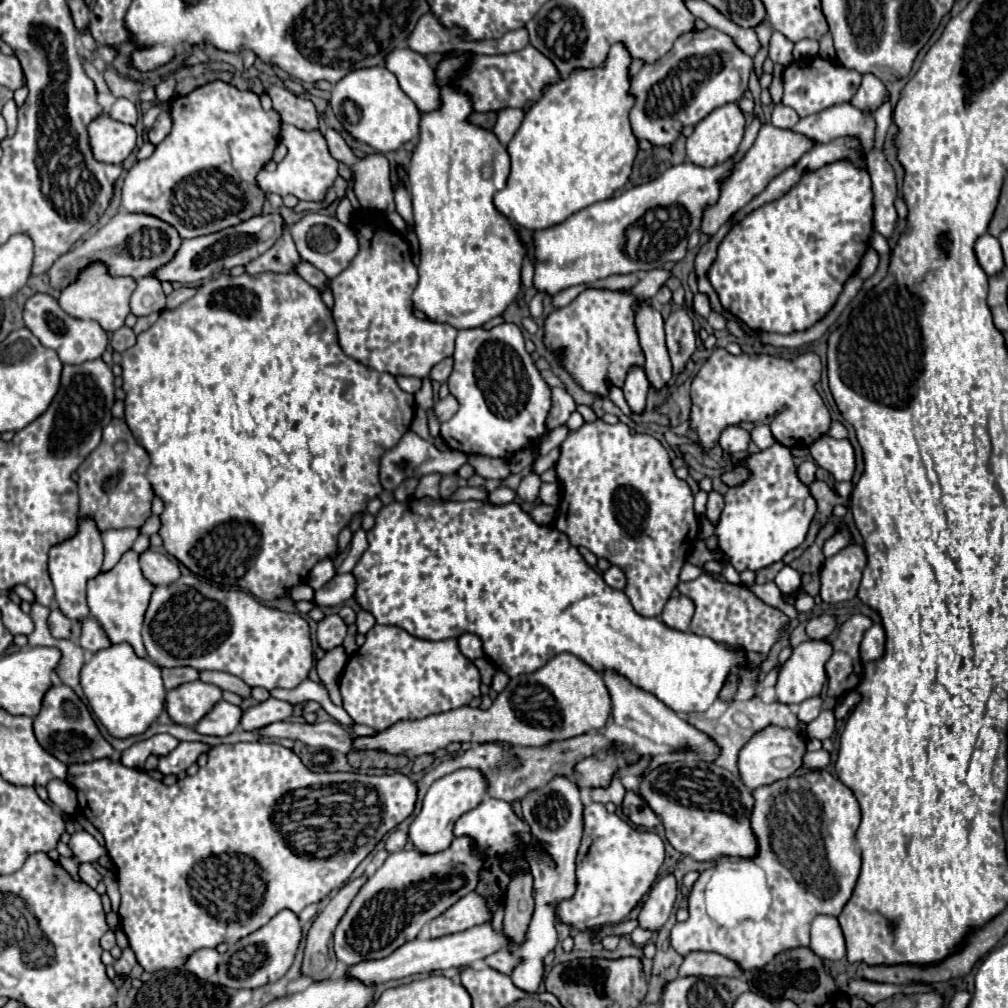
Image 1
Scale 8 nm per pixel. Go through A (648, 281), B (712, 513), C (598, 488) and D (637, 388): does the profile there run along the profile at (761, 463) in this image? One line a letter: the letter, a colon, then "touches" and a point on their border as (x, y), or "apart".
A: apart
B: touches (719, 513)
C: touches (698, 528)
D: apart

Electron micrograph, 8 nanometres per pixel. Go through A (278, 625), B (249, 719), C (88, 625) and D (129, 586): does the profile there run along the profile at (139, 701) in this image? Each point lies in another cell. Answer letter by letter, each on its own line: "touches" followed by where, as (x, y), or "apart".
A: touches (154, 662)
B: apart
C: touches (101, 648)
D: touches (131, 646)

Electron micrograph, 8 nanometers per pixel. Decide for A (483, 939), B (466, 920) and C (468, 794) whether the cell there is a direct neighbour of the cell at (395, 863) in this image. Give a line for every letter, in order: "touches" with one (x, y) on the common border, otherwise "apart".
A: touches (384, 956)
B: touches (451, 905)
C: touches (435, 853)

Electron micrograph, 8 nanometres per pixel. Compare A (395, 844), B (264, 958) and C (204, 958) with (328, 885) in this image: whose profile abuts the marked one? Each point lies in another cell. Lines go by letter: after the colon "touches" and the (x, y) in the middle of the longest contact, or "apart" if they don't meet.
A: touches (392, 830)
B: touches (265, 924)
C: touches (196, 950)

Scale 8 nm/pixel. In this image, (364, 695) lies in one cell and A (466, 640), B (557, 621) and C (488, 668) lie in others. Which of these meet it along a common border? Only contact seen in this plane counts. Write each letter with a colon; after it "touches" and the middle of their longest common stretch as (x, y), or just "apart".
A: touches (461, 653)
B: touches (413, 634)
C: touches (478, 671)

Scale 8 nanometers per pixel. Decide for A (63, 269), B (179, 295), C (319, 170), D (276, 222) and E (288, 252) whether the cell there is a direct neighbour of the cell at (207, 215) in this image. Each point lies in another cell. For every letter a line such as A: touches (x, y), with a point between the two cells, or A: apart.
A: touches (155, 216)
B: apart
C: touches (256, 182)
D: touches (222, 229)
E: apart

